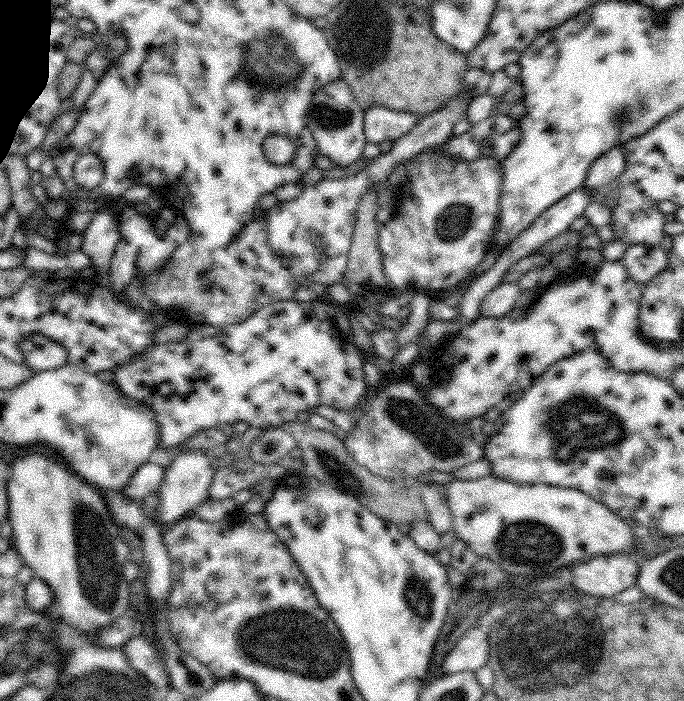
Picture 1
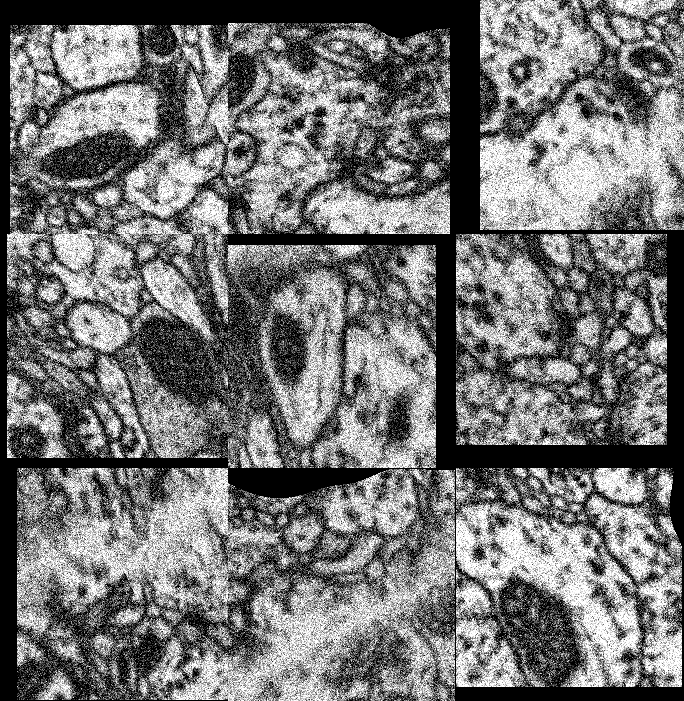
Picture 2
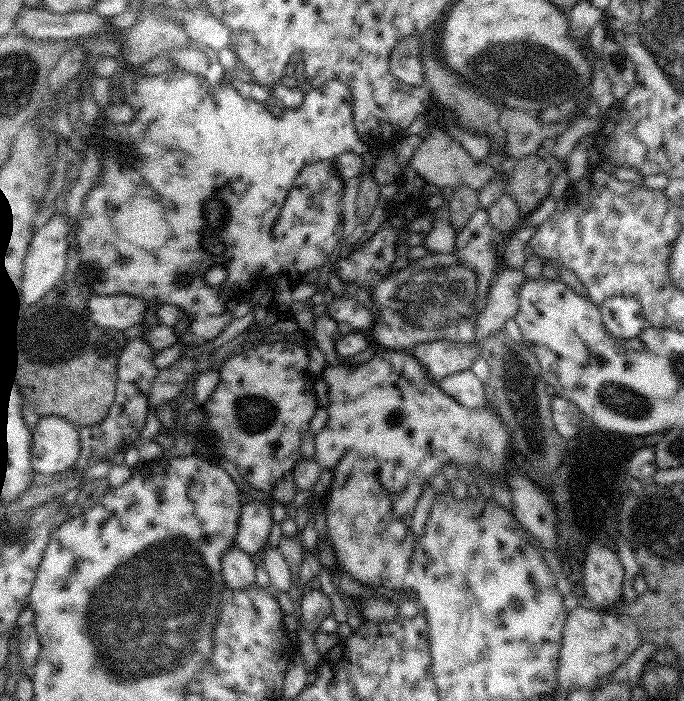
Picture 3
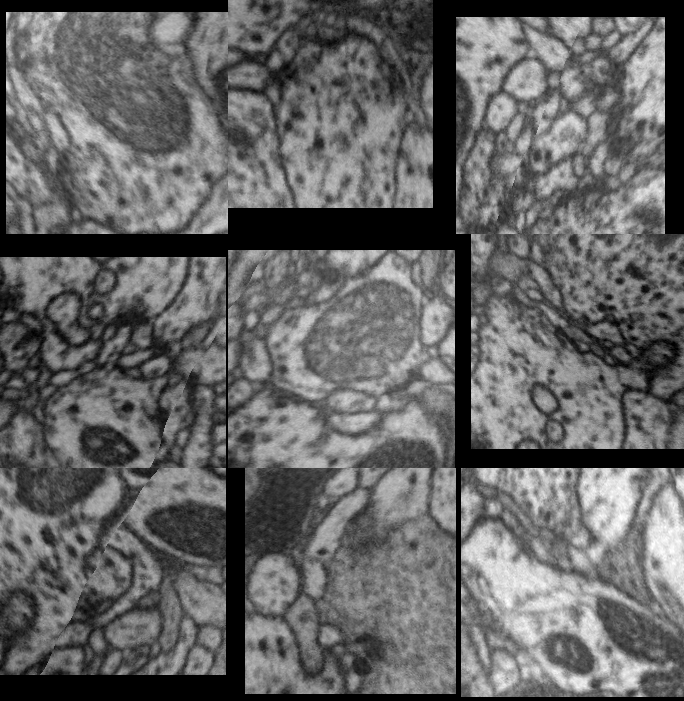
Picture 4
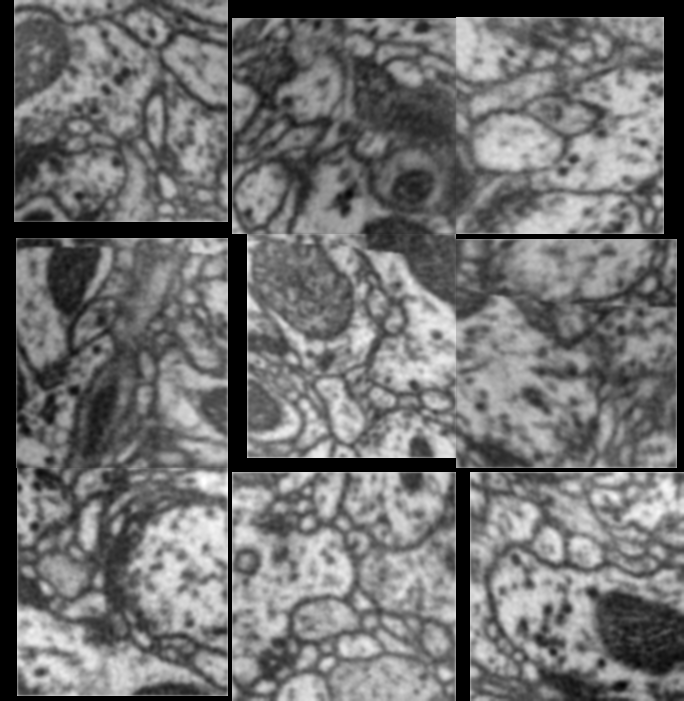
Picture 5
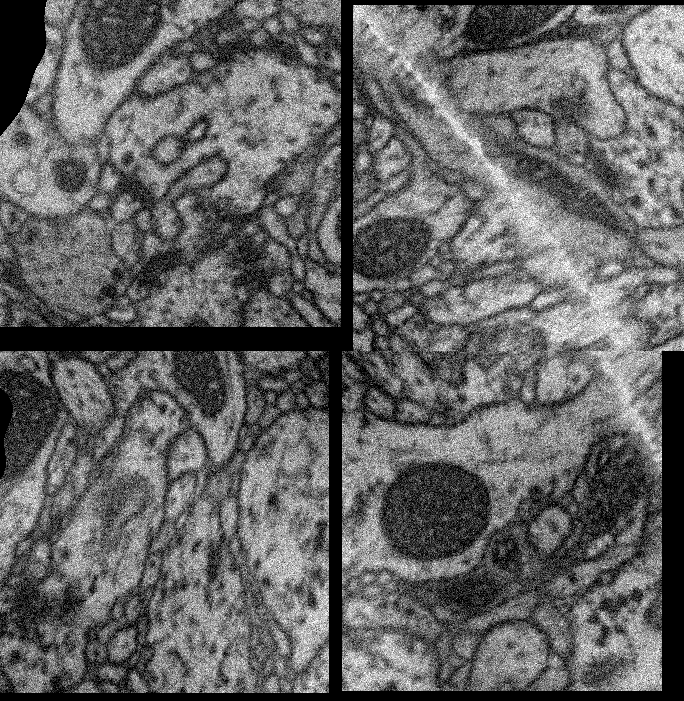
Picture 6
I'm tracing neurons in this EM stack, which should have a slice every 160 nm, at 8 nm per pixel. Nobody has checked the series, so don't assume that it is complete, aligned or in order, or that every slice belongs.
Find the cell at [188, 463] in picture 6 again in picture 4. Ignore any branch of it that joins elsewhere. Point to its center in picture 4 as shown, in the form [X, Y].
[526, 84]

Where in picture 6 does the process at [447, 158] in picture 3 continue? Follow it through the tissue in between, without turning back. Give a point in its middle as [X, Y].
[394, 239]

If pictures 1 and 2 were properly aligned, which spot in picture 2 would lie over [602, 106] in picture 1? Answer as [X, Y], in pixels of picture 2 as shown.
[535, 591]

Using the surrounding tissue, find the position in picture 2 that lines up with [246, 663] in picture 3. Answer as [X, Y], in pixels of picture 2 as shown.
[469, 651]

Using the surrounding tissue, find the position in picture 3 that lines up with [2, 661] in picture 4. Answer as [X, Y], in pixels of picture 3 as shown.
[320, 152]

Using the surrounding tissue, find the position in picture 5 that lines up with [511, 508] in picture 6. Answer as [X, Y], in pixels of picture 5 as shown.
[377, 189]

